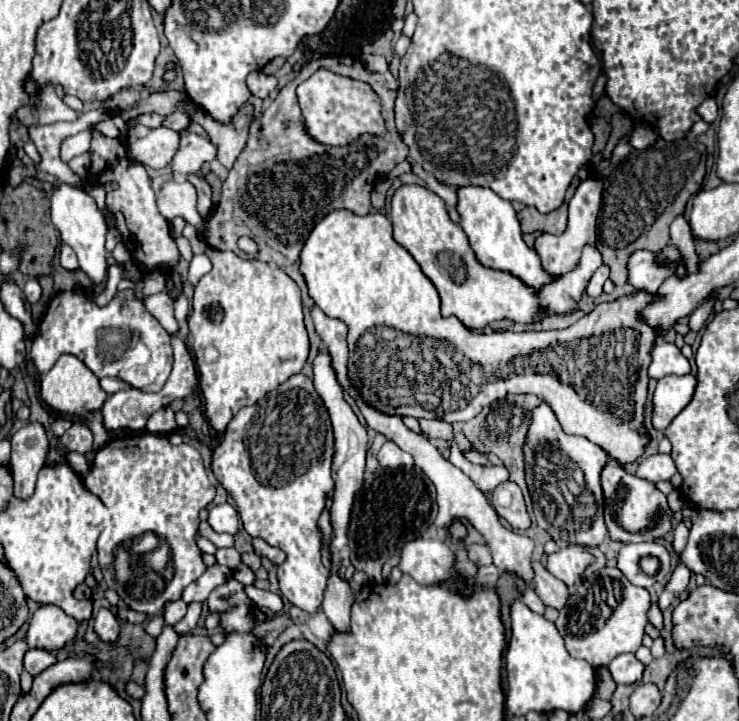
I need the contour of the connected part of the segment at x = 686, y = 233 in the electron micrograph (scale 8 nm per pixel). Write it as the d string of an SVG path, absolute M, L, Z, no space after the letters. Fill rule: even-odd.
M684 214L676 216L676 220L672 222L670 226L670 242L678 246L678 250L686 256L686 266L688 270L694 274L698 272L698 254L696 254L696 248L694 248L694 242L692 242L692 236L690 236L690 226L684 218Z

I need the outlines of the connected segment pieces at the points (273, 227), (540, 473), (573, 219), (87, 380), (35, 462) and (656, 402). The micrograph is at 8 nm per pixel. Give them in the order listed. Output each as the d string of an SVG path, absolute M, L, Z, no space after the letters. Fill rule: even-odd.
M324 56L308 62L300 70L300 74L290 80L280 90L276 100L264 110L262 120L252 130L252 138L256 138L256 142L246 142L246 148L242 150L223 182L221 199L215 205L212 216L206 218L200 228L208 246L216 250L232 250L238 256L246 256L238 248L237 242L242 236L249 236L260 244L258 260L284 268L298 260L300 250L308 240L308 234L326 214L334 210L350 210L358 216L366 216L372 208L370 192L374 188L376 176L384 170L390 172L390 168L406 160L408 154L408 146L400 142L400 134L396 134L394 124L396 90L398 82L390 72L370 72L360 60L352 56ZM318 68L370 84L370 88L378 94L382 102L382 118L386 122L386 132L382 136L362 134L348 146L326 146L314 140L306 130L296 98L296 86L310 78ZM260 142L276 142L276 154L284 156L260 158ZM290 154L296 154L296 158L288 158Z
M544 402L534 410L524 452L526 482L532 494L538 526L546 532L556 532L556 536L564 538L570 544L578 544L584 548L600 546L606 538L600 472L612 460L612 456L598 444L592 444L588 438L566 434L552 408ZM568 478L584 478L584 492L572 494L568 490Z
M598 178L584 180L578 186L576 194L572 196L572 200L568 204L568 228L566 228L566 232L560 234L560 236L542 234L540 238L536 238L534 248L542 258L542 266L550 274L560 274L562 276L562 274L574 270L574 266L580 260L584 244L594 244L596 242L596 214L600 210L600 194L602 194L602 182Z
M62 354L58 358L58 362L50 368L50 372L40 378L40 398L54 412L60 412L60 414L72 416L72 418L84 418L90 412L100 410L104 406L104 402L108 400L108 394L102 390L96 374L84 362L80 362L72 354Z
M28 422L12 438L10 474L14 478L14 494L28 498L36 484L36 474L46 464L50 440L42 424Z
M664 376L658 380L652 396L652 426L666 430L666 426L690 404L696 388L696 376Z

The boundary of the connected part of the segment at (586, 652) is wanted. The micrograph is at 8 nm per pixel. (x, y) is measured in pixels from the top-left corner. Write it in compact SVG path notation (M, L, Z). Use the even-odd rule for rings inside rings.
M602 568L592 572L586 582L578 584L554 624L562 634L570 656L586 660L594 668L608 668L618 654L636 652L642 644L644 626L648 624L648 608L648 590L628 582L618 568Z

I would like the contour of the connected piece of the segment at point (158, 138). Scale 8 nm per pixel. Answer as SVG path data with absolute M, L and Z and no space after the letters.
M160 126L160 128L154 128L148 136L130 142L128 154L132 160L144 162L144 166L160 170L168 166L168 162L172 160L172 154L176 154L178 140L180 140L178 132L166 126Z

